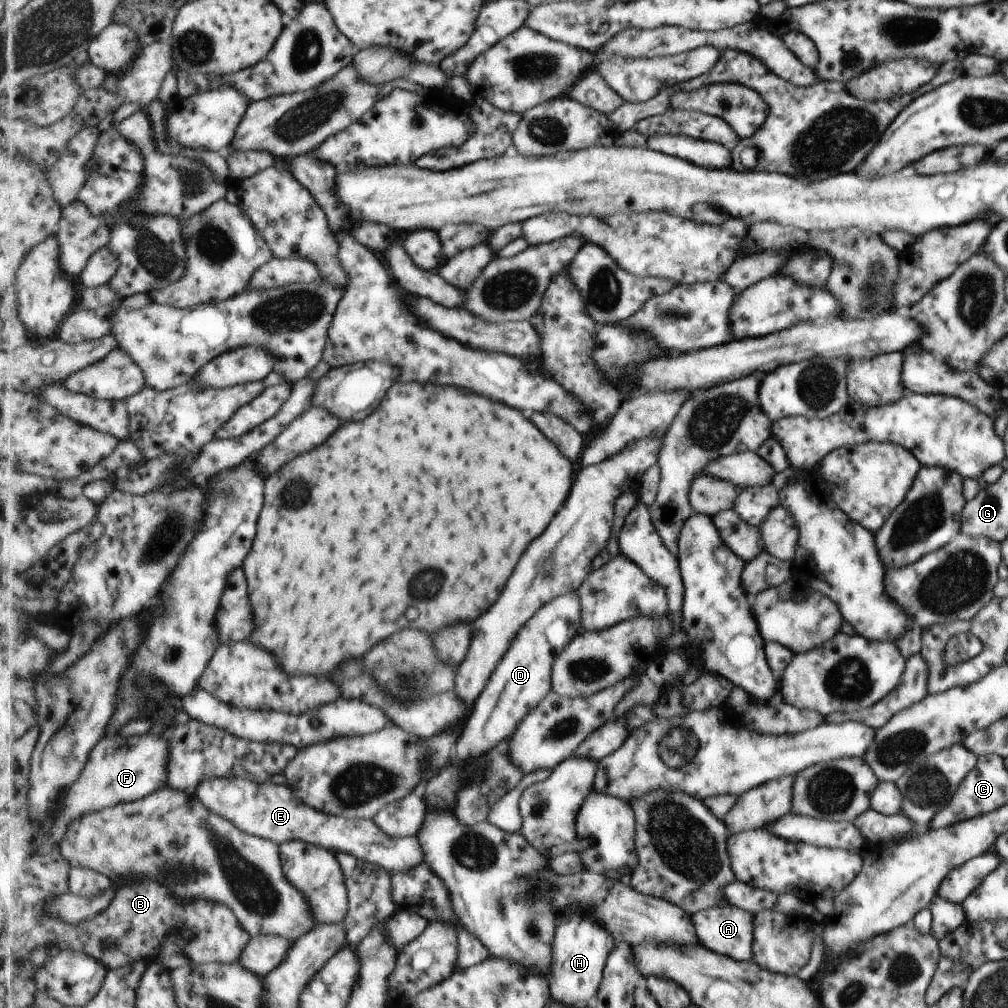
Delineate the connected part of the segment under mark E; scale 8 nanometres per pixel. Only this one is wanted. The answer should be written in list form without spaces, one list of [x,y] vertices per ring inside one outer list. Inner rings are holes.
[[[241,777],[207,778],[196,787],[195,796],[211,812],[220,814],[227,820],[233,821],[237,828],[250,835],[268,838],[278,845],[288,843],[289,841],[305,841],[321,845],[334,852],[343,851],[385,869],[392,878],[395,875],[408,873],[425,862],[425,851],[418,836],[393,838],[385,834],[373,819],[348,819],[344,816],[329,814],[321,809],[313,808],[313,805],[305,804],[305,801],[296,795],[294,788],[289,784],[257,783]]]

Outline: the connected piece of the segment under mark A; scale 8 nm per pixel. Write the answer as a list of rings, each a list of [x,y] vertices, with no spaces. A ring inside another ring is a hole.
[[[725,904],[696,912],[691,919],[695,926],[696,940],[705,948],[721,956],[732,957],[735,961],[751,961],[751,942],[754,939],[751,938],[751,930],[754,930],[755,922],[751,922],[751,914],[745,909]]]

